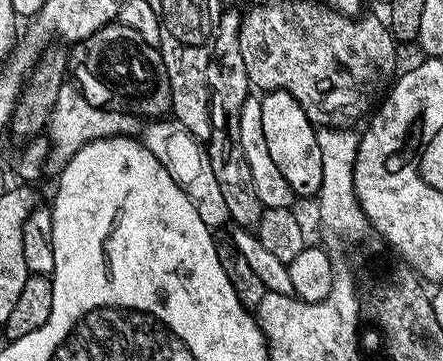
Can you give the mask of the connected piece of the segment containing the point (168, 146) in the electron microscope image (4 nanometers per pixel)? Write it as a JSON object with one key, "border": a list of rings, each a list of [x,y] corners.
{"border":[[[160,117],[144,126],[141,142],[149,149],[149,153],[153,153],[153,157],[157,157],[157,161],[161,161],[161,165],[165,165],[169,177],[173,177],[185,197],[189,197],[193,209],[197,209],[197,217],[201,217],[207,227],[223,229],[226,228],[223,226],[228,226],[231,214],[225,205],[225,196],[217,186],[217,177],[213,177],[213,165],[209,165],[207,148],[192,137],[185,125],[173,117]]]}

